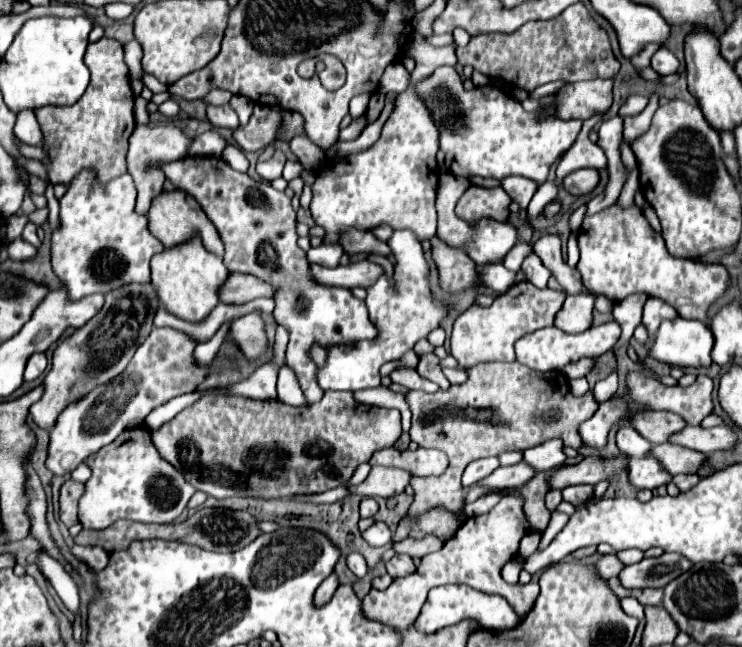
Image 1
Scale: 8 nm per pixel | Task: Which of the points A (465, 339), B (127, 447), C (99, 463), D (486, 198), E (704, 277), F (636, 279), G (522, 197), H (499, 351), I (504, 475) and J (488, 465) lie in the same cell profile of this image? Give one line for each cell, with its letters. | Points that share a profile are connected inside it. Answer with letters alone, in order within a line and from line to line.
A H
B C
D
E F
G
I
J

